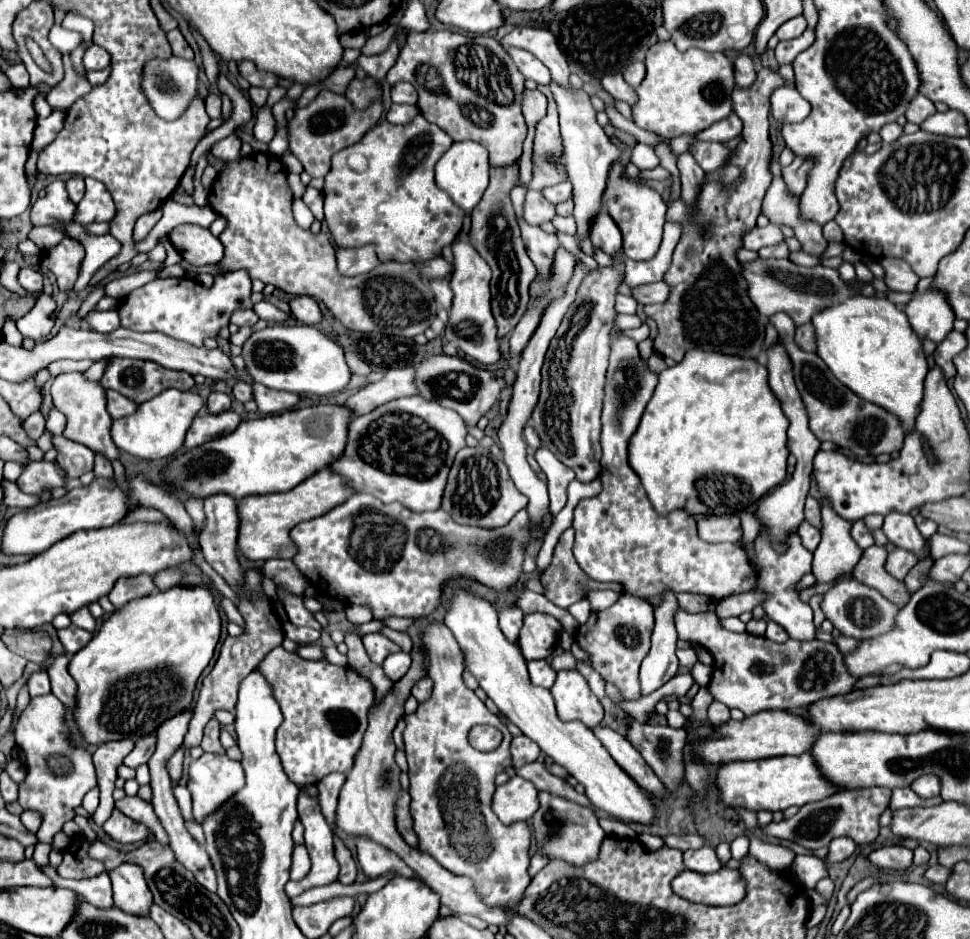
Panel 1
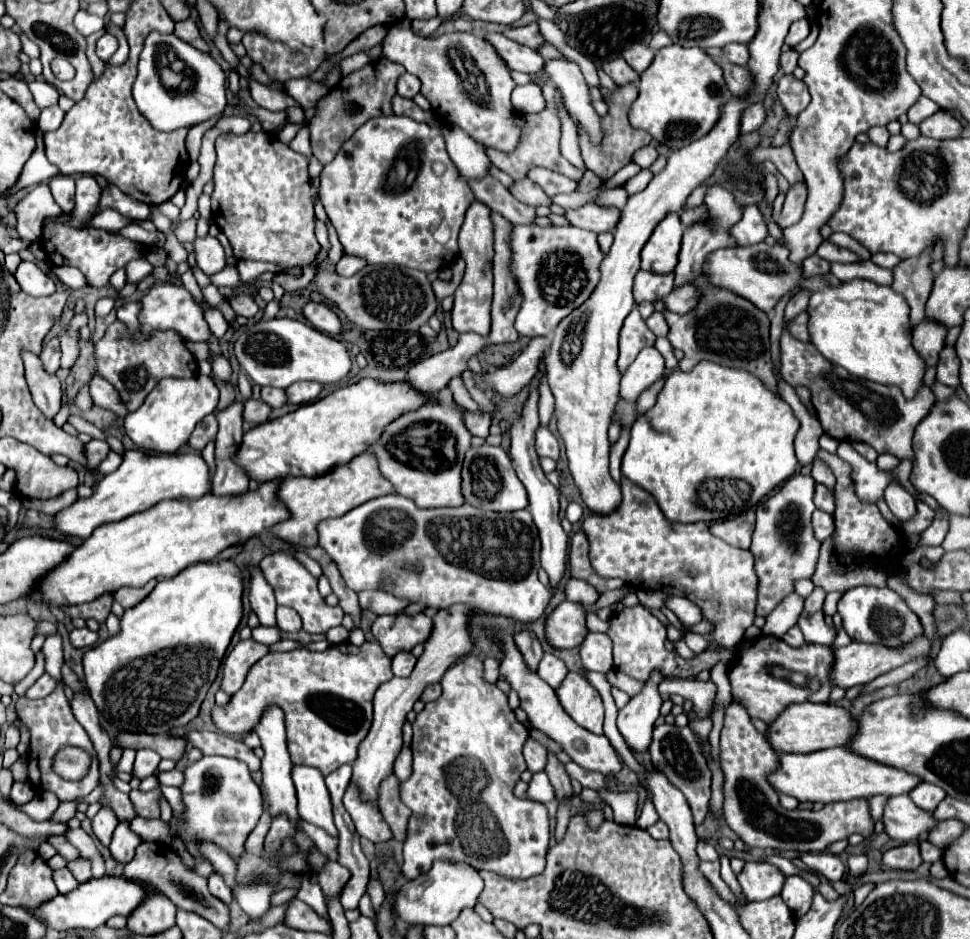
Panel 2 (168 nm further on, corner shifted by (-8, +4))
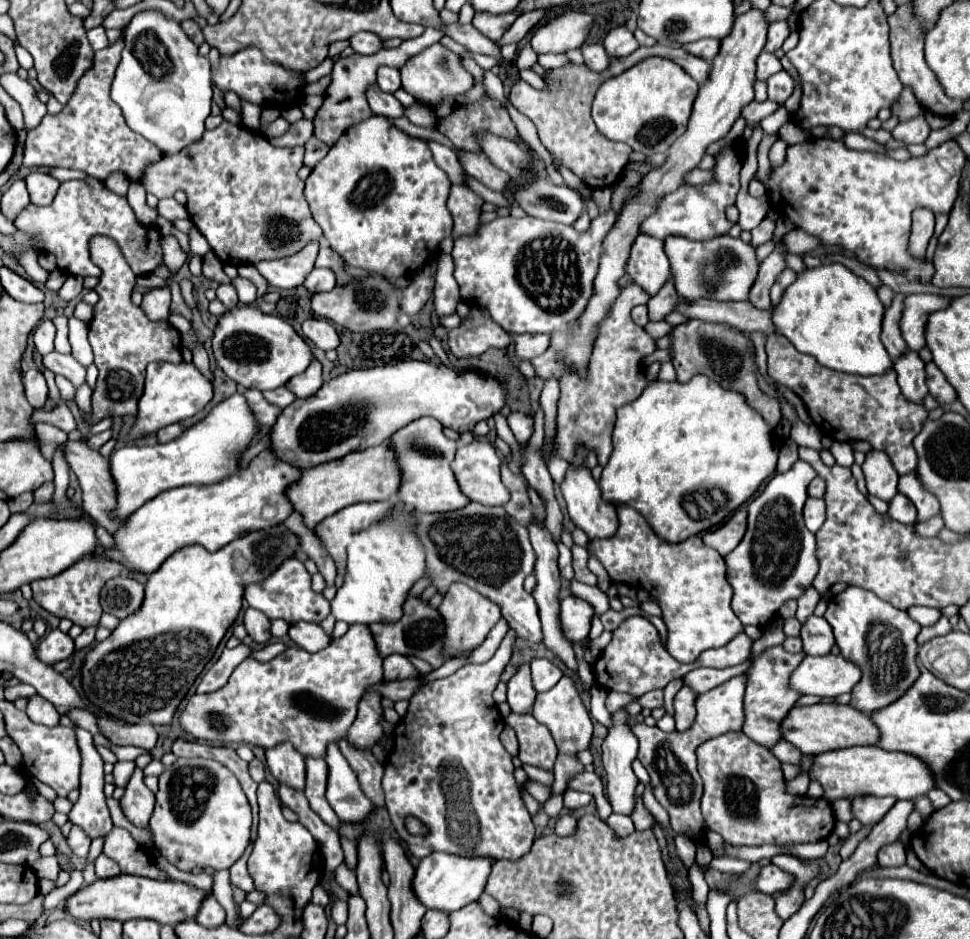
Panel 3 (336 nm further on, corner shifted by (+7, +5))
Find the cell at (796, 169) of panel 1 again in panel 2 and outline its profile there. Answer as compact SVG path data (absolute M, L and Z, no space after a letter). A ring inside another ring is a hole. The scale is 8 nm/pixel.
M796 182L788 194L786 194L786 202L782 206L782 212L778 216L778 226L780 230L796 224L802 218L804 212L804 204L806 204L806 196L808 196L808 188L806 182Z

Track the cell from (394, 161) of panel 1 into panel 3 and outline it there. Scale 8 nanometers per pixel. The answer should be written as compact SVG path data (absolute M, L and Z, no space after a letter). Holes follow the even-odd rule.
M371 115L351 125L329 153L317 163L305 181L305 199L313 219L323 229L323 237L349 265L389 277L409 277L439 251L439 243L451 235L451 213L447 209L451 183L445 171L437 167L429 145L423 139L409 137L387 117Z

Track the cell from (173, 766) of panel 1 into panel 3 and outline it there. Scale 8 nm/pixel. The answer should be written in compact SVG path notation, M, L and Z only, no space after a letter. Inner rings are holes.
M75 707L75 709L67 711L67 717L69 717L75 725L79 725L79 727L87 729L87 731L89 731L89 733L93 733L93 735L101 733L101 729L99 729L99 725L97 725L97 719L95 719L95 715L93 715L93 713L89 713L87 709L79 709L79 707Z

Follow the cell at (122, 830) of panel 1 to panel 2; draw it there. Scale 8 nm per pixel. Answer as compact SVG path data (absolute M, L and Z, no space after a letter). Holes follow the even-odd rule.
M120 822L118 828L114 830L114 838L112 838L112 844L110 844L110 854L118 864L128 864L140 842L142 842L140 836L134 834L128 828L128 822Z

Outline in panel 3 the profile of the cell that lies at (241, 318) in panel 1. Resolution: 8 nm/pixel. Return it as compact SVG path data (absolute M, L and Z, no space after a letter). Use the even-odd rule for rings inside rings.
M219 285L217 287L217 299L227 307L227 309L233 309L239 305L237 301L237 291L233 289L233 285Z

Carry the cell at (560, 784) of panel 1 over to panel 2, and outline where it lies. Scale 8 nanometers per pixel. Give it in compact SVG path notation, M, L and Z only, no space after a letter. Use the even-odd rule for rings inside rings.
M528 736L528 740L524 742L524 758L526 758L526 764L528 764L530 772L544 770L544 766L546 766L546 748L538 740Z

